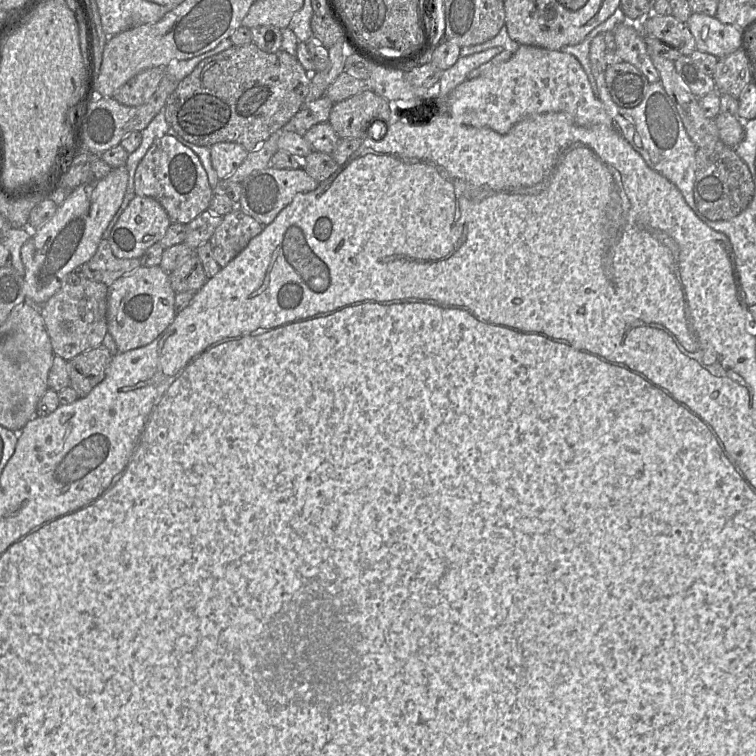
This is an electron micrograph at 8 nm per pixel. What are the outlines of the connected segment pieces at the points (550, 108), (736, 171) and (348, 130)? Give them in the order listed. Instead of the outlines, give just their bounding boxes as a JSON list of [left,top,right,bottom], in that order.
[[446,45,614,134],[694,141,754,221],[328,89,392,140]]

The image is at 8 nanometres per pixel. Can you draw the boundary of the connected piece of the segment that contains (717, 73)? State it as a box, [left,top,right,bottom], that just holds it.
[712,49,752,99]

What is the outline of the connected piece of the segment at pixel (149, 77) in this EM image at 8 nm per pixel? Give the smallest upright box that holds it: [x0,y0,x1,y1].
[113,67,166,107]

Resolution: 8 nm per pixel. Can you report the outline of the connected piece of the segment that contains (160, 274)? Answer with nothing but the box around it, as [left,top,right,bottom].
[107,266,175,353]

